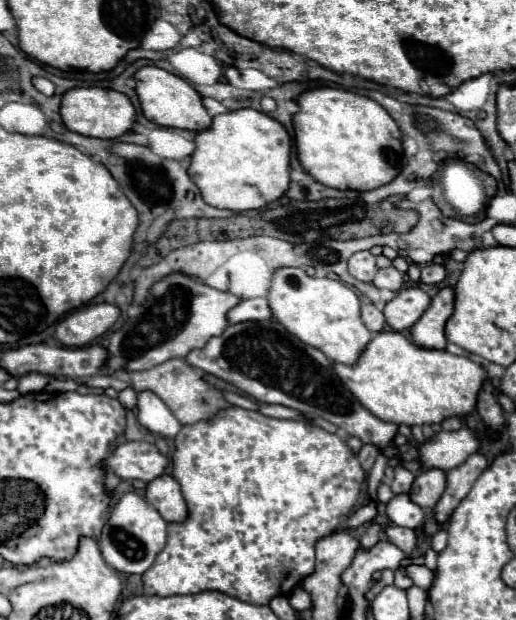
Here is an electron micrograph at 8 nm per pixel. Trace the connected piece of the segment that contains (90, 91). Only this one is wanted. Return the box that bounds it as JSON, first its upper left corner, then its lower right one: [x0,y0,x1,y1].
[61,88,135,138]

